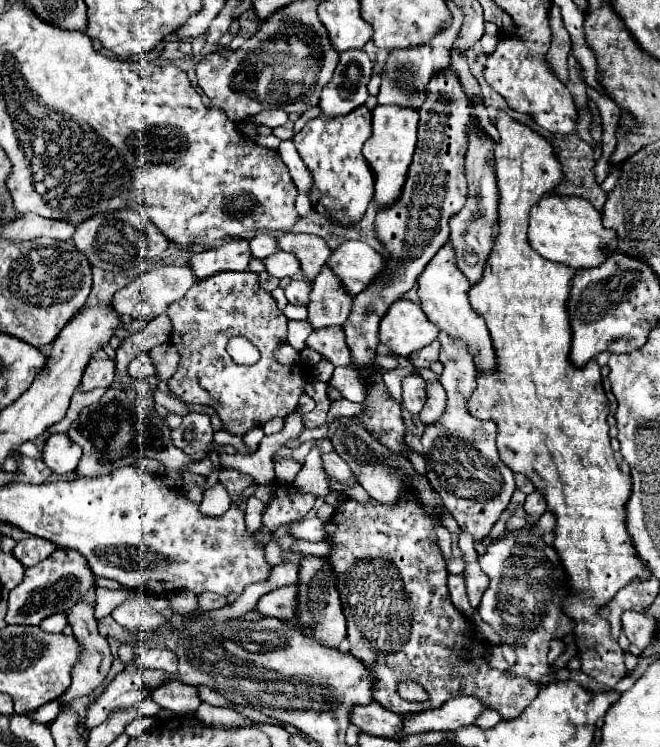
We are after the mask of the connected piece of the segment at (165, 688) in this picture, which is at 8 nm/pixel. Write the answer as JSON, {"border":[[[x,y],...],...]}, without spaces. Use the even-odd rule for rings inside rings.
{"border":[[[170,679],[162,687],[154,689],[150,697],[162,709],[170,709],[174,713],[190,713],[190,711],[198,709],[200,703],[202,703],[196,687],[180,683],[176,679]]]}

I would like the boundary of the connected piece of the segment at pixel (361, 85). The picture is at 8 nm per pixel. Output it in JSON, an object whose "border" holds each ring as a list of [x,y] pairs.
{"border":[[[362,49],[340,53],[340,63],[334,69],[330,83],[322,89],[322,115],[346,115],[368,99],[368,81],[372,77],[372,61]]]}

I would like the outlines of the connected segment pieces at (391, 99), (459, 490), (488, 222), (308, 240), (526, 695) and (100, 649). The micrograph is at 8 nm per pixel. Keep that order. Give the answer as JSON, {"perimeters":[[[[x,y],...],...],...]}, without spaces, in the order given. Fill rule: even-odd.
{"perimeters":[[[[444,31],[444,33],[438,33],[438,37],[434,37],[428,45],[394,49],[382,69],[382,85],[380,85],[380,93],[378,93],[378,103],[380,105],[414,105],[416,109],[420,109],[420,105],[426,97],[424,91],[426,91],[430,77],[436,71],[450,65],[450,49],[452,49],[454,39],[456,39],[454,33]],[[394,77],[398,79],[400,87],[394,87]]],[[[440,333],[438,339],[442,343],[440,361],[444,363],[440,383],[448,393],[448,411],[442,421],[426,427],[422,435],[424,459],[434,491],[438,491],[442,503],[466,533],[460,535],[458,545],[466,559],[464,577],[468,599],[472,609],[478,609],[482,595],[488,589],[488,577],[480,571],[476,563],[478,553],[474,551],[474,541],[484,539],[490,533],[494,523],[500,519],[500,513],[506,509],[516,489],[516,483],[512,469],[506,467],[498,455],[494,421],[482,421],[468,411],[468,399],[476,389],[476,369],[472,357],[466,353],[466,347],[462,347],[460,341],[450,341],[450,337],[446,337],[444,333]]],[[[470,125],[468,131],[468,151],[466,151],[466,179],[468,179],[468,201],[450,219],[450,243],[456,253],[456,265],[458,269],[468,277],[470,283],[478,281],[482,277],[482,269],[486,263],[486,257],[494,245],[492,231],[498,219],[498,189],[494,185],[494,173],[490,173],[490,165],[494,163],[494,157],[490,153],[492,145],[490,141],[482,141],[476,135],[476,127]]],[[[286,233],[278,237],[278,245],[282,251],[290,251],[298,257],[308,281],[318,275],[318,269],[326,263],[332,253],[328,243],[312,233]]],[[[406,497],[406,501],[400,501],[396,507],[388,507],[378,501],[362,505],[348,499],[336,509],[332,521],[326,523],[326,541],[334,543],[334,551],[328,557],[336,571],[338,591],[342,593],[342,605],[348,619],[350,651],[354,651],[354,657],[360,661],[366,661],[366,665],[370,665],[370,673],[378,677],[378,691],[374,691],[374,699],[382,707],[402,715],[440,707],[452,697],[474,695],[480,701],[486,701],[486,705],[492,709],[500,711],[502,717],[518,717],[518,713],[530,705],[538,693],[538,685],[526,677],[510,677],[504,671],[492,669],[484,661],[488,645],[484,649],[484,645],[476,639],[468,619],[452,605],[446,585],[446,561],[436,545],[434,521],[422,513],[422,507],[418,501],[414,501],[414,497]],[[404,679],[420,683],[428,693],[428,701],[404,701],[398,695],[398,683]]],[[[78,603],[70,609],[68,623],[74,629],[74,637],[82,645],[82,661],[74,667],[70,695],[90,695],[100,687],[112,667],[112,653],[108,641],[98,633],[98,623],[94,617],[94,607],[88,603]]]]}

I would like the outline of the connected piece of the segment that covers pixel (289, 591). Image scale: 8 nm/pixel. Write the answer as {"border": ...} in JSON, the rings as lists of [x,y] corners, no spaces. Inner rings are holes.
{"border":[[[288,585],[262,595],[256,609],[268,617],[290,621],[292,617],[296,617],[296,611],[298,611],[298,587]]]}

